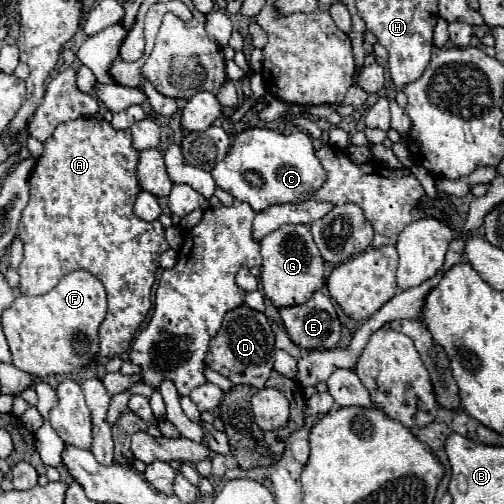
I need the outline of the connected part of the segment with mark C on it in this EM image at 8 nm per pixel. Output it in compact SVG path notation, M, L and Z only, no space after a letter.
M250 128L234 138L226 158L214 166L212 178L216 186L260 212L272 204L308 200L326 182L326 170L314 156L312 138L306 132L280 134L268 128Z

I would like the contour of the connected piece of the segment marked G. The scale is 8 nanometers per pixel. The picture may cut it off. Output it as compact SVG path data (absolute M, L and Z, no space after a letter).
M286 224L262 240L262 288L264 296L280 310L298 306L324 286L324 260L304 224Z

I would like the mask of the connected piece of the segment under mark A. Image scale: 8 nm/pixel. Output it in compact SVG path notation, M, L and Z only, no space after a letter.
M76 118L70 122L60 124L54 134L46 140L44 144L44 154L38 158L38 164L34 168L34 174L30 178L30 202L22 212L22 220L20 220L20 228L18 228L18 236L24 242L24 260L18 268L20 274L20 292L22 294L44 294L44 284L58 284L60 278L64 278L66 274L74 272L74 270L88 270L90 274L94 274L106 288L106 296L108 296L108 314L104 318L104 322L98 328L98 336L100 336L100 348L126 348L126 334L124 332L136 332L138 326L142 324L142 320L148 316L148 310L152 306L152 284L156 278L156 270L158 270L158 258L164 250L168 250L168 242L164 238L164 228L158 220L154 222L144 222L140 218L134 216L132 208L136 202L138 192L142 190L136 178L136 164L138 164L138 150L132 148L132 134L130 130L114 130L110 126L110 122L106 120L96 120L96 118Z

